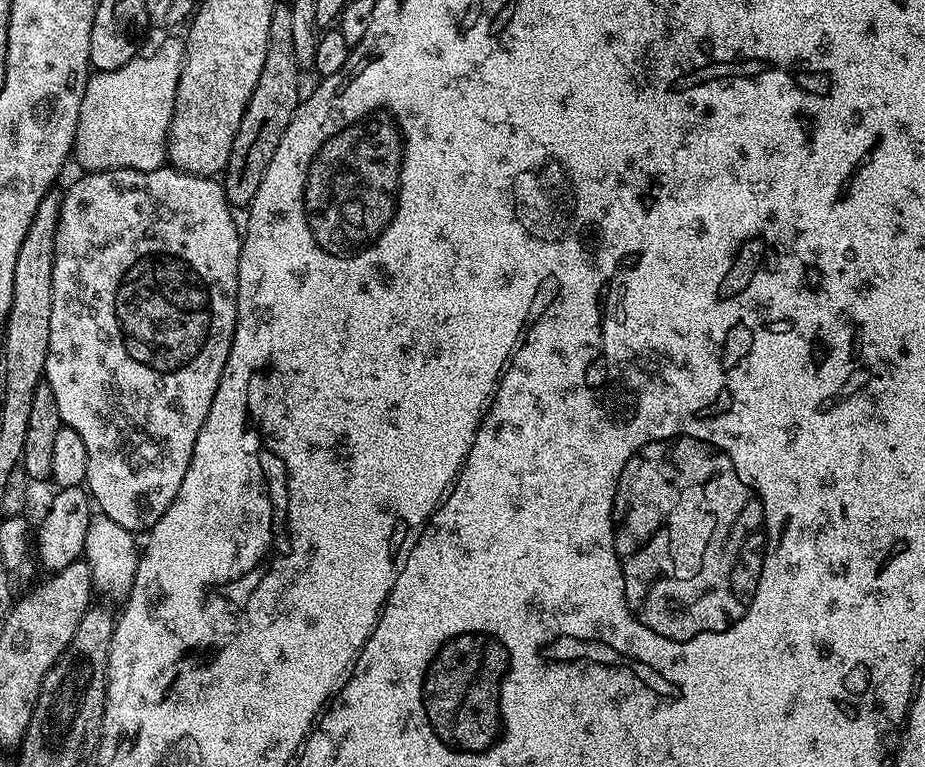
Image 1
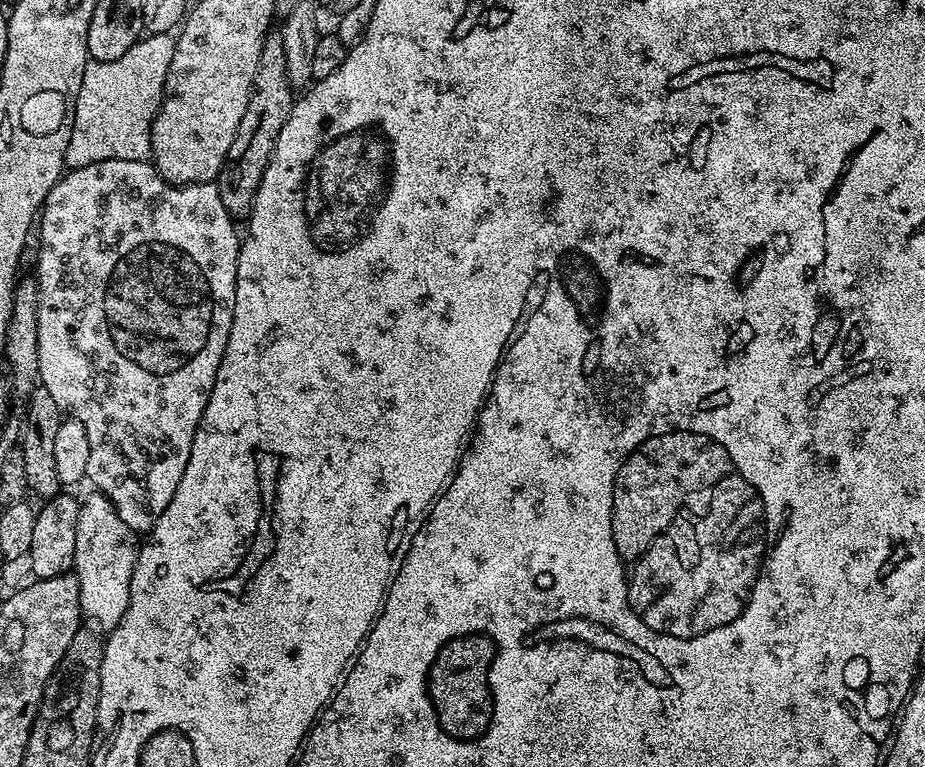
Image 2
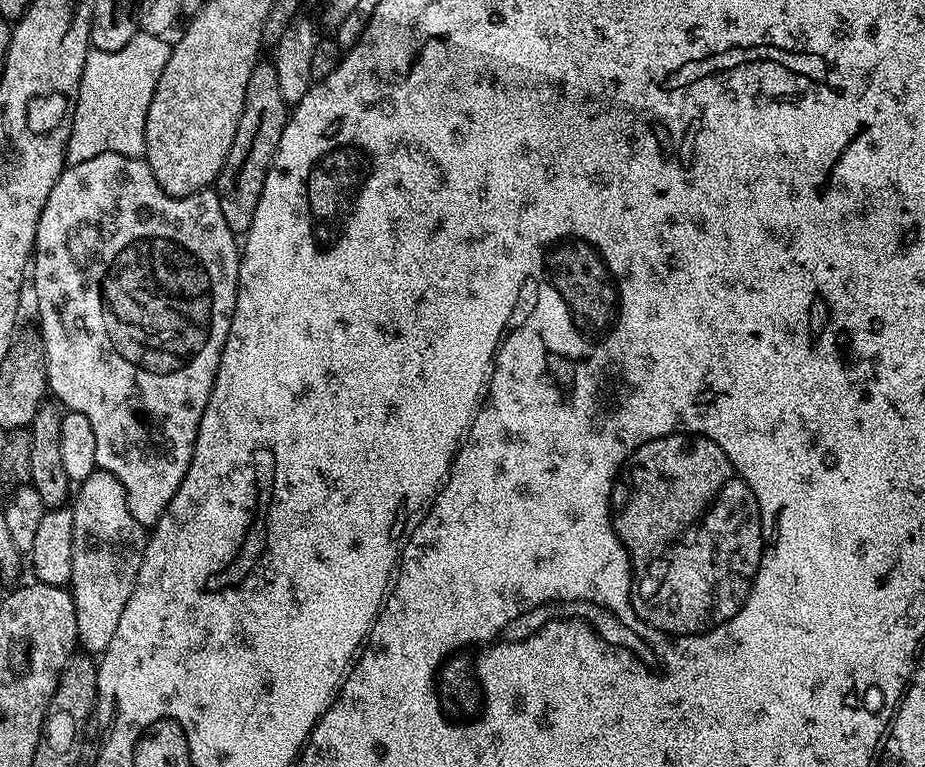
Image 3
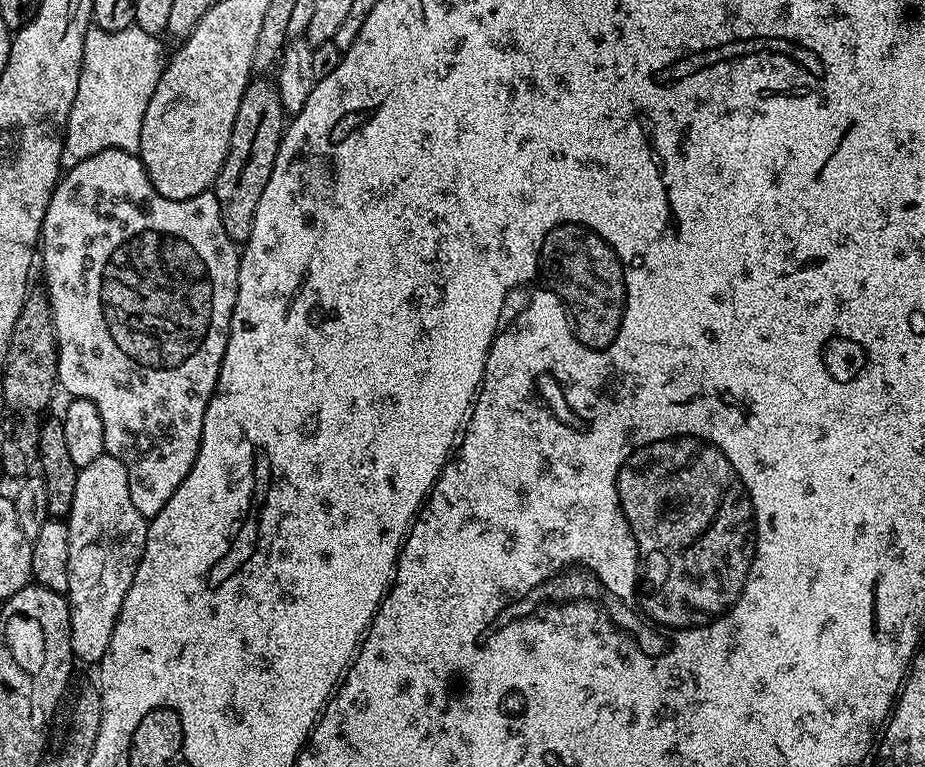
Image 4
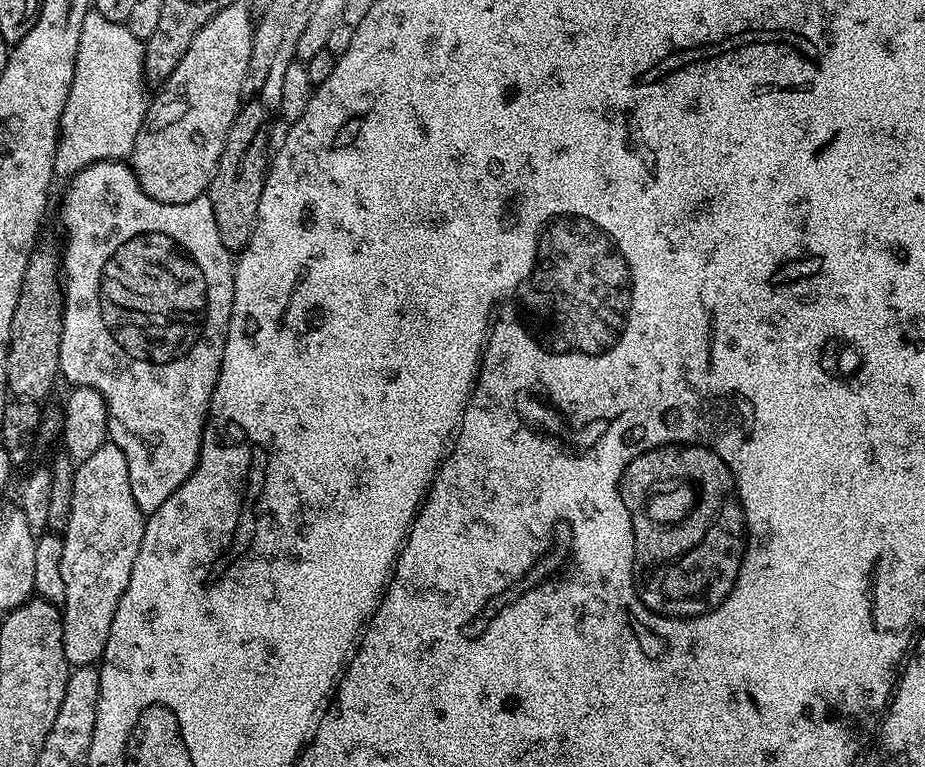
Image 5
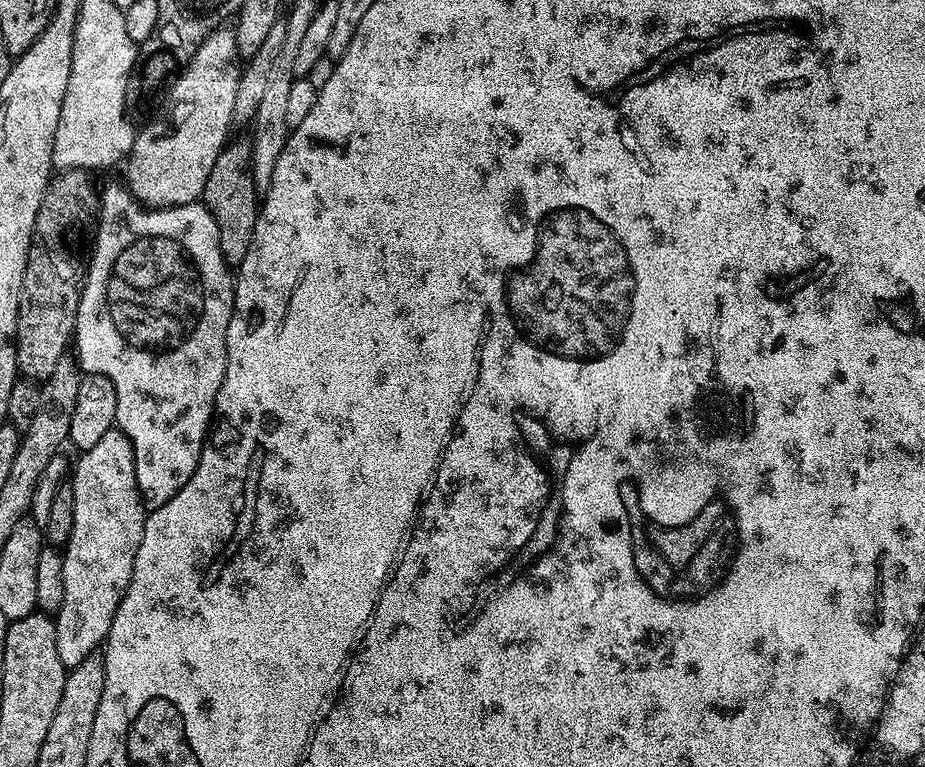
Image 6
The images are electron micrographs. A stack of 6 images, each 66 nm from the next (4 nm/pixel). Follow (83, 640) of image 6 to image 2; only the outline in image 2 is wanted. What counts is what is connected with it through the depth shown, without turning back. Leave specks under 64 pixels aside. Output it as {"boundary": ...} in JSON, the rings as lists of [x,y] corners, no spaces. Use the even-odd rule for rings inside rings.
{"boundary":[[[92,490],[88,497],[83,497],[78,518],[78,542],[76,543],[75,575],[80,582],[80,610],[85,621],[91,622],[101,633],[107,634],[122,622],[122,614],[126,614],[126,606],[130,602],[130,586],[136,565],[138,551],[137,533],[122,522],[119,513],[113,510],[107,496]]]}

